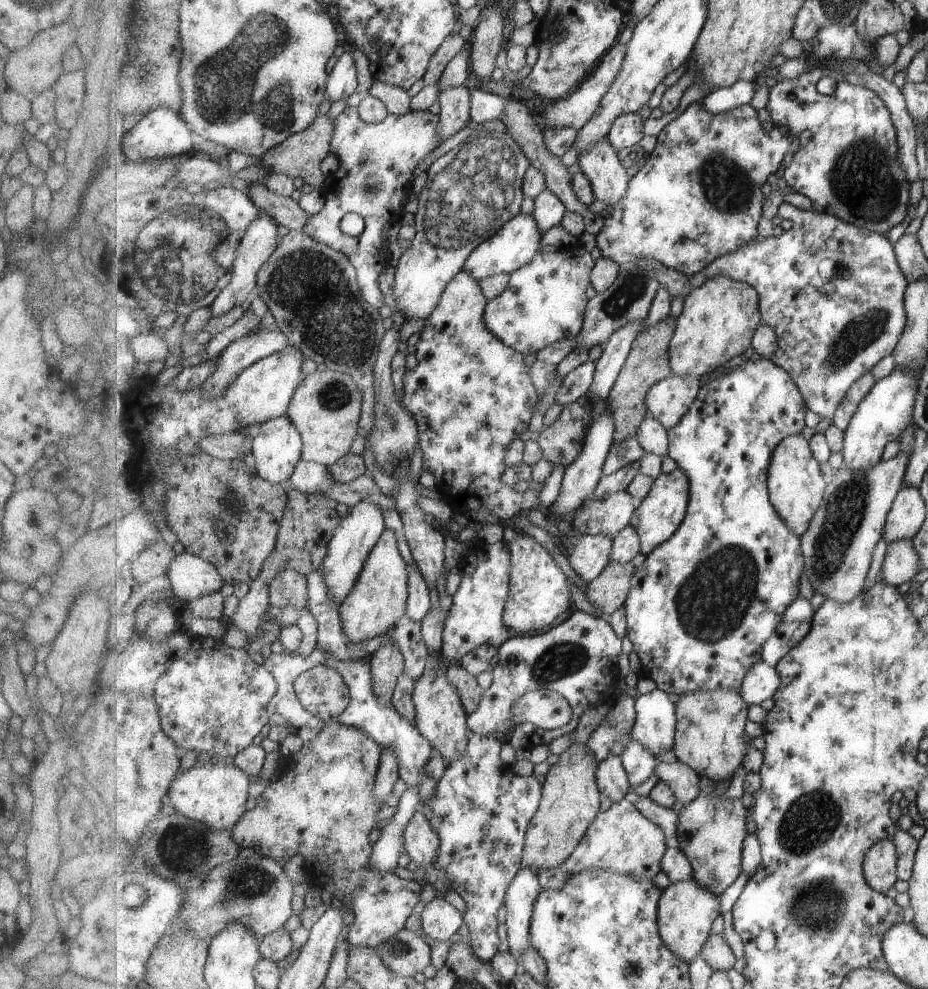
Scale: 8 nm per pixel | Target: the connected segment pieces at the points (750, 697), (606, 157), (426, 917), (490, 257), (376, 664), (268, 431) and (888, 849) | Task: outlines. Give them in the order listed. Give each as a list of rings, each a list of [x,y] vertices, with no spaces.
[[[765,661],[754,664],[744,678],[740,693],[749,706],[759,705],[780,690],[782,678],[777,667]]]
[[[605,137],[589,152],[578,155],[578,166],[591,181],[594,195],[607,208],[616,205],[627,194],[631,176],[619,160],[617,149]]]
[[[439,898],[424,907],[421,917],[422,930],[431,939],[431,943],[451,940],[461,930],[461,926],[466,924],[464,914]]]
[[[519,214],[472,252],[465,262],[464,270],[470,272],[479,282],[493,275],[511,274],[533,260],[542,247],[541,238],[543,232],[533,215]]]
[[[392,641],[380,648],[371,659],[371,672],[374,682],[374,693],[381,704],[391,705],[398,685],[398,680],[404,674],[404,654]]]
[[[285,414],[256,427],[251,430],[251,434],[254,436],[251,453],[259,476],[273,484],[287,482],[293,476],[304,450],[303,436],[293,421]]]
[[[892,839],[881,841],[869,849],[864,860],[864,875],[868,883],[880,893],[894,888],[899,881],[897,863],[899,854],[895,852]]]

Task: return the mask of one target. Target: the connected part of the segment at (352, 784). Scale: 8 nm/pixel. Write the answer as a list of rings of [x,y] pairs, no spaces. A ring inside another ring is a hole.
[[[325,665],[316,666],[307,672],[301,673],[296,678],[293,690],[298,694],[298,699],[302,702],[304,708],[309,713],[323,720],[325,725],[315,740],[304,743],[303,748],[290,758],[291,764],[289,764],[287,772],[282,772],[279,778],[269,783],[264,791],[256,798],[257,804],[254,808],[247,811],[243,815],[243,818],[234,826],[232,837],[240,847],[252,848],[255,852],[262,854],[264,857],[272,858],[273,860],[281,860],[281,858],[283,858],[287,861],[291,860],[293,856],[302,856],[304,872],[308,878],[312,880],[312,885],[322,890],[328,890],[333,897],[340,900],[341,903],[348,905],[354,913],[354,921],[349,925],[348,937],[346,940],[349,941],[353,947],[371,947],[375,949],[385,941],[392,939],[400,930],[406,928],[407,921],[413,914],[413,908],[421,902],[421,895],[424,891],[424,886],[421,886],[417,881],[414,882],[412,880],[401,879],[395,873],[382,873],[370,867],[370,858],[374,853],[374,844],[369,840],[369,834],[382,825],[383,822],[380,820],[379,812],[381,812],[383,805],[386,805],[383,804],[374,793],[374,788],[376,787],[376,774],[379,772],[380,762],[382,761],[381,757],[384,754],[384,750],[383,747],[377,744],[377,741],[373,740],[373,737],[370,737],[366,732],[340,723],[340,716],[345,712],[350,700],[350,696],[347,694],[349,692],[348,684],[345,682],[340,672]]]

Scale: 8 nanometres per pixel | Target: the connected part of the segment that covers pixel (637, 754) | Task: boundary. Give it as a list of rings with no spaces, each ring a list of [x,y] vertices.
[[[631,740],[622,756],[632,790],[641,786],[653,774],[656,774],[657,764],[661,763],[647,747],[640,742]]]

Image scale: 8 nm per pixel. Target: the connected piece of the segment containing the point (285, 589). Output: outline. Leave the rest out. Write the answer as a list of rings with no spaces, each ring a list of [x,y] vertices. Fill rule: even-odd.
[[[296,569],[280,572],[269,584],[269,605],[280,609],[294,606],[299,612],[303,610],[308,606],[308,577]]]

